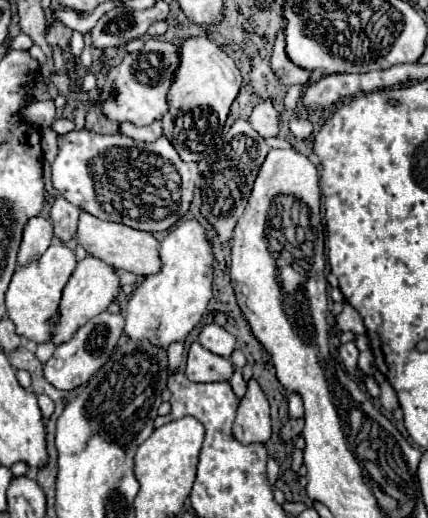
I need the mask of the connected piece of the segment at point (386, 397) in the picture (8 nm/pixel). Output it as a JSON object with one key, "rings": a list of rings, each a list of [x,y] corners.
{"rings":[[[384,381],[382,385],[380,385],[380,403],[382,403],[382,407],[384,409],[388,409],[388,411],[394,411],[396,407],[398,407],[398,399],[396,399],[396,391],[392,389],[392,385],[388,383],[388,381]]]}

